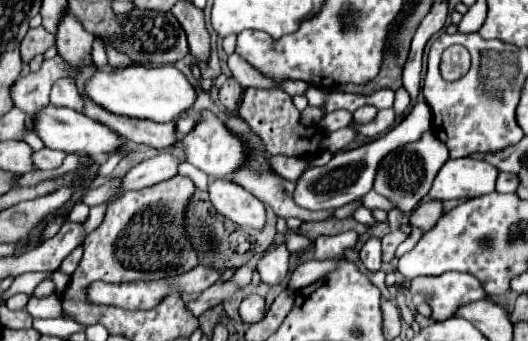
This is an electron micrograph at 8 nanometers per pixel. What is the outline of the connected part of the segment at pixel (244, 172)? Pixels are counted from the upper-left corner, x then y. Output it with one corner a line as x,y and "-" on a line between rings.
234,114
230,120
228,120
228,128
232,128
234,132
242,134
242,138
246,140
248,148
250,148
250,160
246,166
242,166
240,170
234,172
234,182
240,184
242,188
246,188
248,192
252,192
254,196
258,196
264,204
268,204
276,216
280,218
300,218
302,222
318,222
318,220
326,220
326,218
332,218
332,210
324,210
324,212
310,212
310,210
304,210
300,206
294,204
292,200
292,192
294,192
294,182
288,182
276,174
272,174
270,170
266,170
266,152
264,152
264,144
260,142
260,138
256,134
250,132
248,124
238,116

